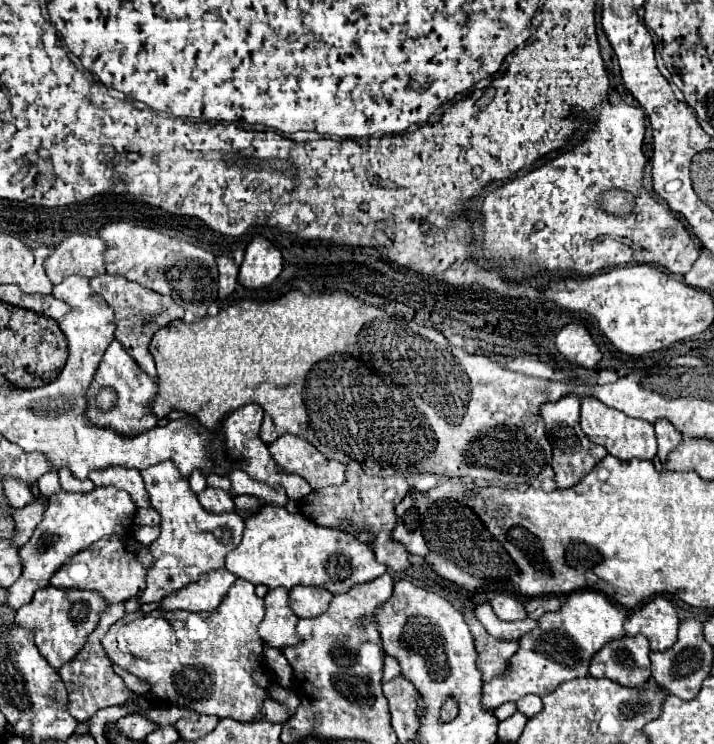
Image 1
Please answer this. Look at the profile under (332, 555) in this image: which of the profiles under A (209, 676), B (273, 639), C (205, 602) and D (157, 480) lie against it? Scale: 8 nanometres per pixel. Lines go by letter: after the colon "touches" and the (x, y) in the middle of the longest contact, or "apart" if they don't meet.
A: touches (248, 581)
B: touches (280, 586)
C: touches (231, 572)
D: touches (237, 545)

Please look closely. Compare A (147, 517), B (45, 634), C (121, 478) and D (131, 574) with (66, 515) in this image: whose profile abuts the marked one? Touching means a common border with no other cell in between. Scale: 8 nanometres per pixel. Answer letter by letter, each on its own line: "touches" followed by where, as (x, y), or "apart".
A: touches (135, 515)
B: touches (32, 597)
C: touches (121, 490)
D: touches (85, 550)

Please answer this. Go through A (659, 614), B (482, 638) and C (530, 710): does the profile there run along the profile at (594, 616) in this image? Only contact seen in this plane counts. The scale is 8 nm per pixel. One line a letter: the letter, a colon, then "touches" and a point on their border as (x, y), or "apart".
A: touches (624, 624)
B: touches (508, 664)
C: touches (528, 694)

